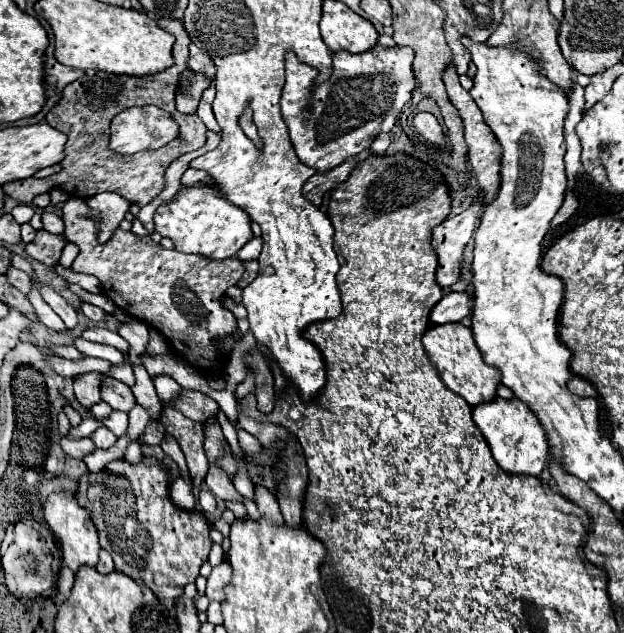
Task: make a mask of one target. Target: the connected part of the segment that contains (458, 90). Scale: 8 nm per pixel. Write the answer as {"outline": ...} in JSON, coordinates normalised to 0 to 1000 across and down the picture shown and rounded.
{"outline":[[[720,101],[710,114],[710,130],[713,130],[713,139],[716,139],[716,148],[720,148],[720,158],[723,164],[736,174],[736,183],[742,190],[742,212],[745,212],[745,224],[748,224],[748,256],[752,256],[752,265],[755,272],[761,275],[764,288],[768,288],[768,297],[774,300],[774,319],[777,322],[787,322],[800,303],[800,256],[803,256],[803,234],[800,234],[800,224],[796,218],[787,212],[784,199],[774,193],[774,183],[771,183],[771,174],[764,171],[764,164],[758,161],[758,155],[752,152],[748,142],[742,142],[742,136],[736,133],[736,117],[729,114],[726,101]]]}

